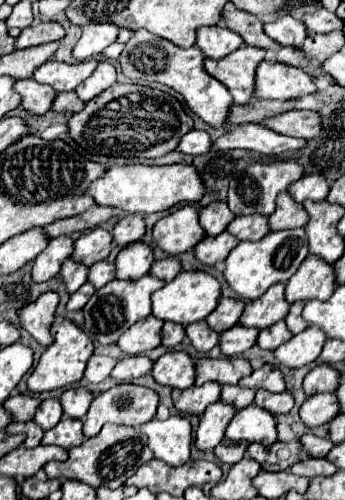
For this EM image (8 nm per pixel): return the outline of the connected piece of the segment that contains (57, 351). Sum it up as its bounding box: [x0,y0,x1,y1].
[28,321,92,393]

